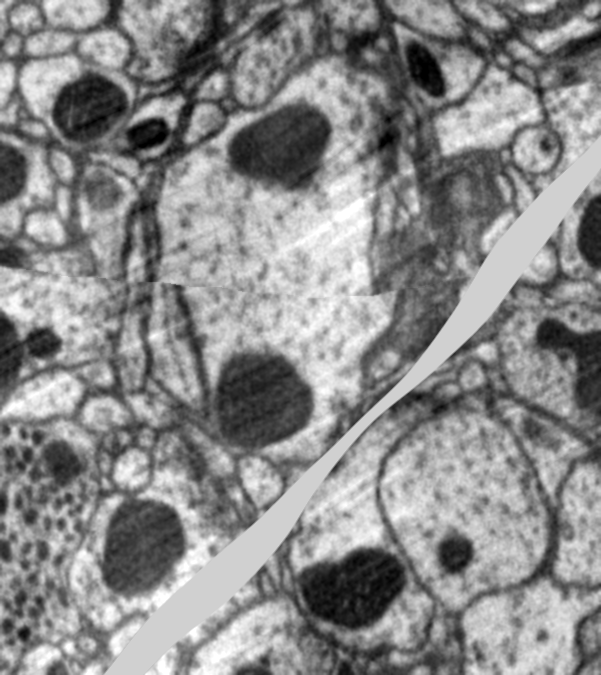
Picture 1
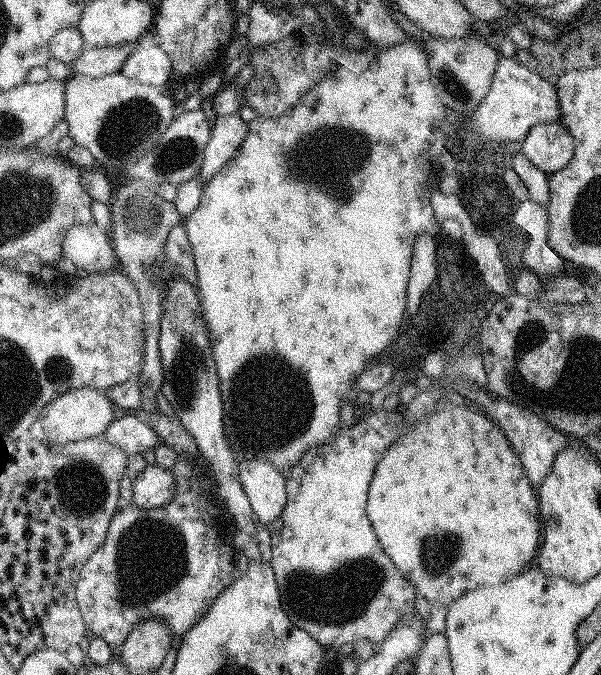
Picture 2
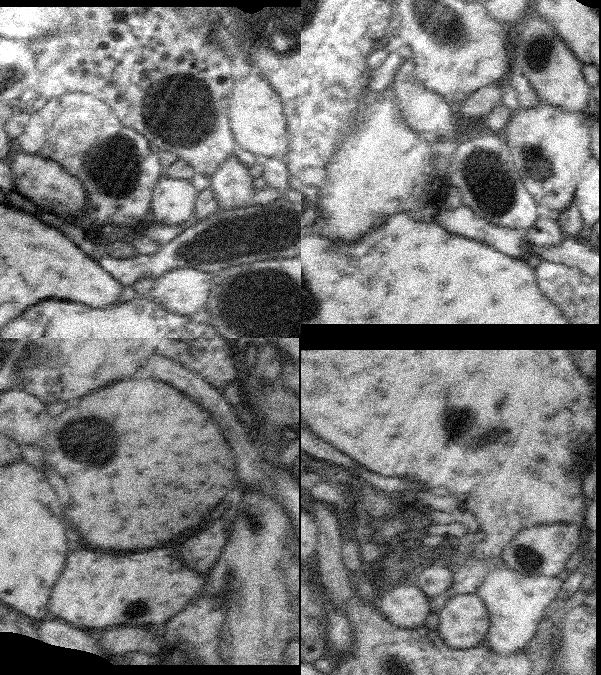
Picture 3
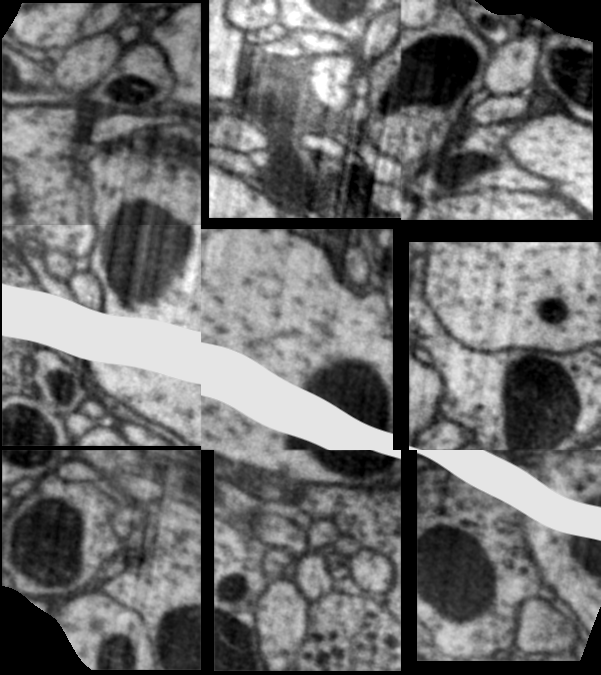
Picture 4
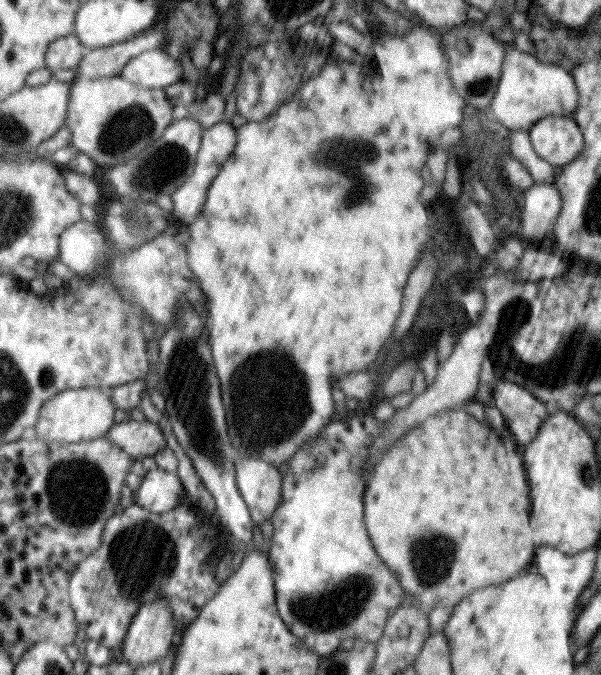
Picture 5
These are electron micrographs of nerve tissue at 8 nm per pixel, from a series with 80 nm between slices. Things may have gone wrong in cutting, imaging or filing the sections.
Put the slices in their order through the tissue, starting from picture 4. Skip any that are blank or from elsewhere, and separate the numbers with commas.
4, 1, 2, 5, 3

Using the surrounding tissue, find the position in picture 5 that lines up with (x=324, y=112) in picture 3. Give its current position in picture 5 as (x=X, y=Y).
(x=93, y=340)

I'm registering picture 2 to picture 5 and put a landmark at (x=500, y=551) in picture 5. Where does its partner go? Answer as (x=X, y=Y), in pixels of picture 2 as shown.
(x=505, y=544)

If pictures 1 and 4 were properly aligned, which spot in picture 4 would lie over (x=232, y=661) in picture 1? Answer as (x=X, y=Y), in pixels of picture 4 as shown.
(x=556, y=550)

